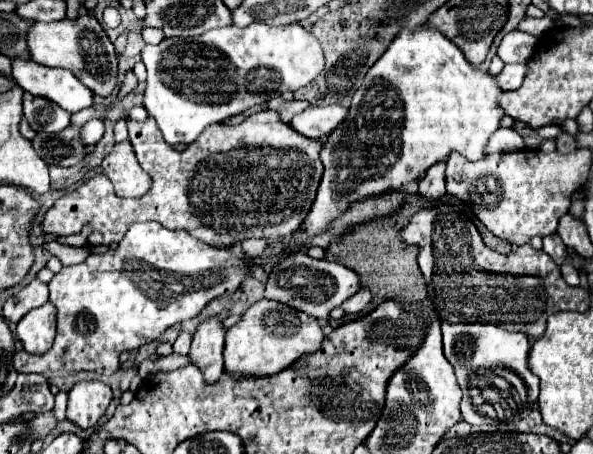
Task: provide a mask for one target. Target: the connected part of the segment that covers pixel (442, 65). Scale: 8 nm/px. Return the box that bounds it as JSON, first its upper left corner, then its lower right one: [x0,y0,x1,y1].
[293,28,505,244]

